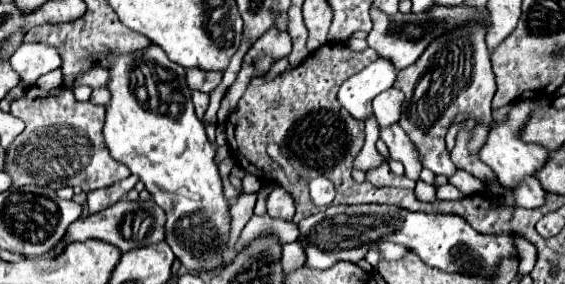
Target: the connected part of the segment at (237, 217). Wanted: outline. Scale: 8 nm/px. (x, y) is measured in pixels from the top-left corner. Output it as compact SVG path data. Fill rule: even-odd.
M244 194L238 198L238 202L232 206L230 214L232 214L232 232L228 241L228 248L233 249L236 240L240 238L242 228L246 226L246 222L252 218L252 210L256 204L256 194Z

